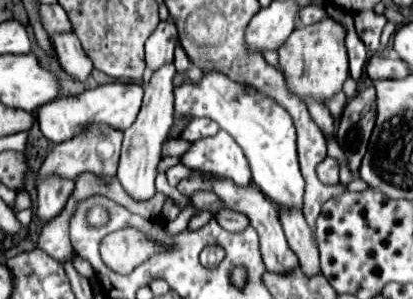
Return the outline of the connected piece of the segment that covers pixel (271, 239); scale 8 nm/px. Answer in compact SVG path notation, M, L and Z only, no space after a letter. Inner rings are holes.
M191 170L191 176L189 178L183 178L179 184L177 184L177 190L183 194L183 196L191 196L199 190L209 190L209 192L215 192L221 202L225 204L225 208L231 208L231 210L237 210L241 214L245 214L249 220L251 220L251 226L257 230L259 234L259 246L261 246L261 254L263 254L263 262L267 266L269 272L289 272L289 270L295 270L299 266L297 262L297 256L293 254L293 250L289 248L287 240L285 240L285 234L283 234L283 228L281 228L281 222L279 222L279 210L275 208L275 204L265 198L265 194L255 188L255 186L233 186L233 182L229 182L227 178L211 178L211 174L197 174L197 170Z

